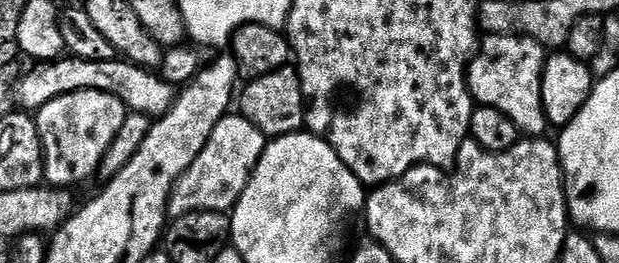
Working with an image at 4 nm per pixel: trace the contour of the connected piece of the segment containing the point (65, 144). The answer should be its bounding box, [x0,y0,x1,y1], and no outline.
[35,91,126,189]

